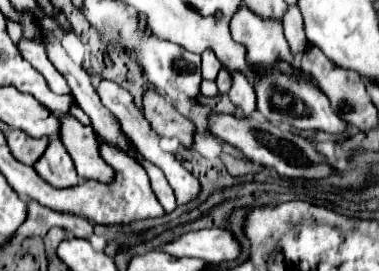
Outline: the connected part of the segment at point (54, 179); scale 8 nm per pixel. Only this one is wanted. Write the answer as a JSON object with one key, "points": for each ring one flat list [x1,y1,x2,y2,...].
{"points":[[57,135,49,139,43,157,39,157,33,167,49,185,57,185,57,187,77,185,77,173,73,161]]}

